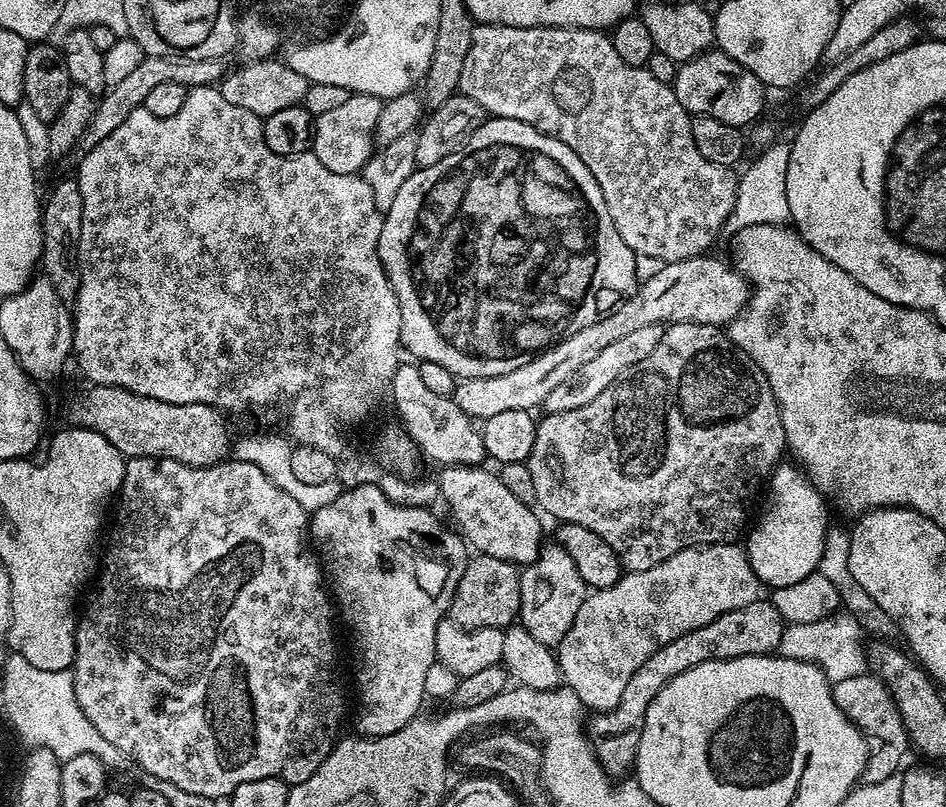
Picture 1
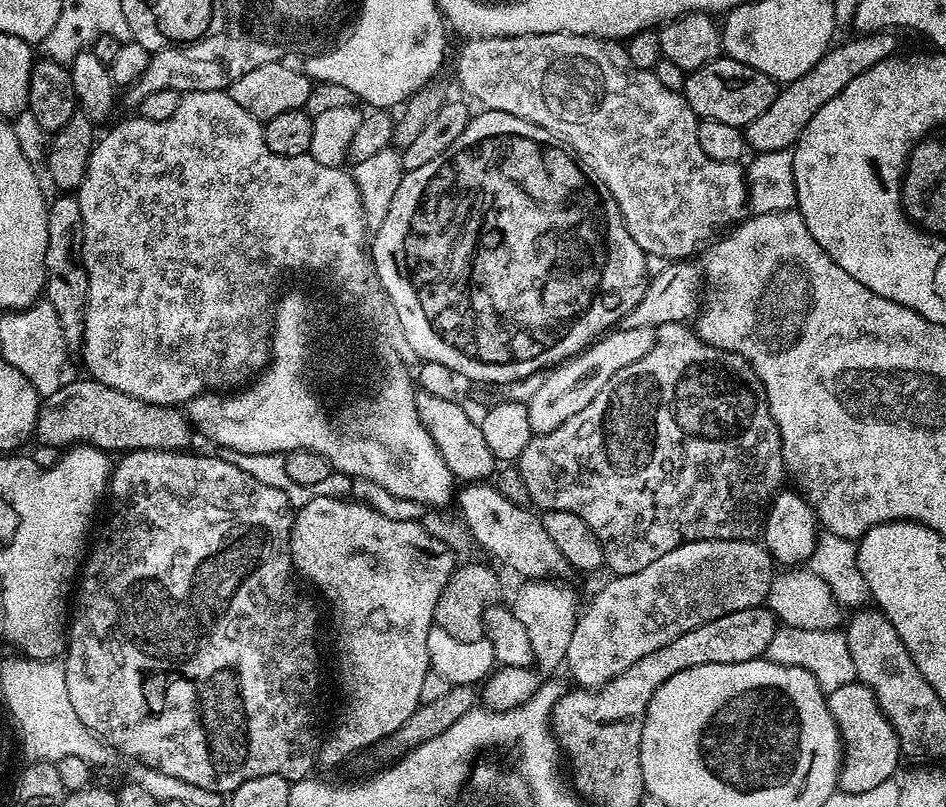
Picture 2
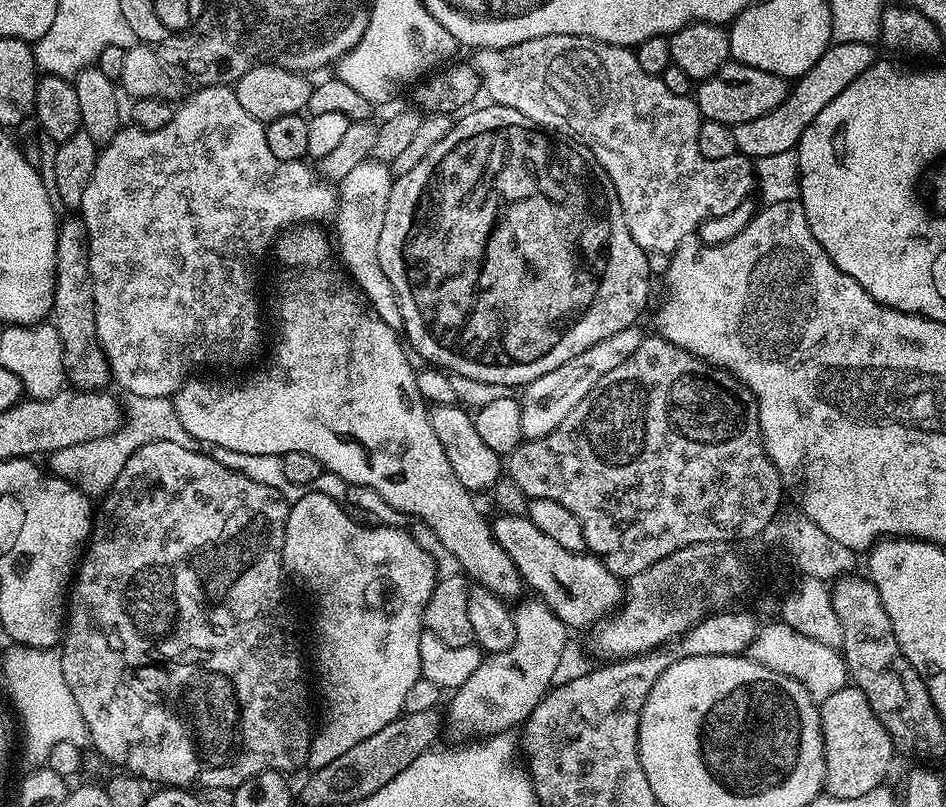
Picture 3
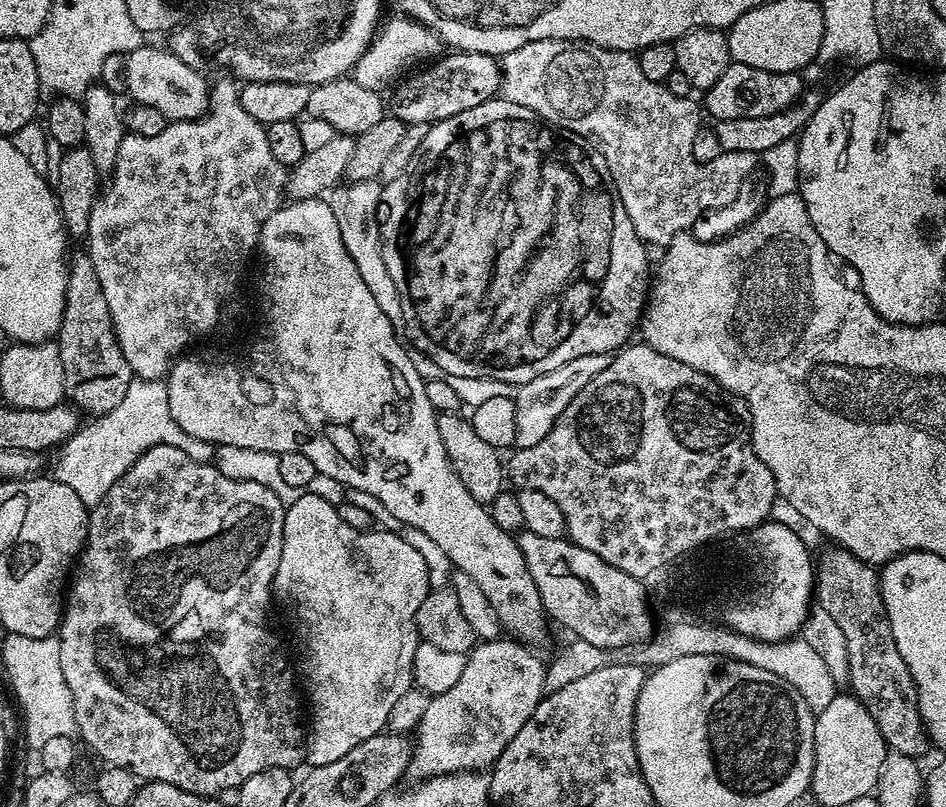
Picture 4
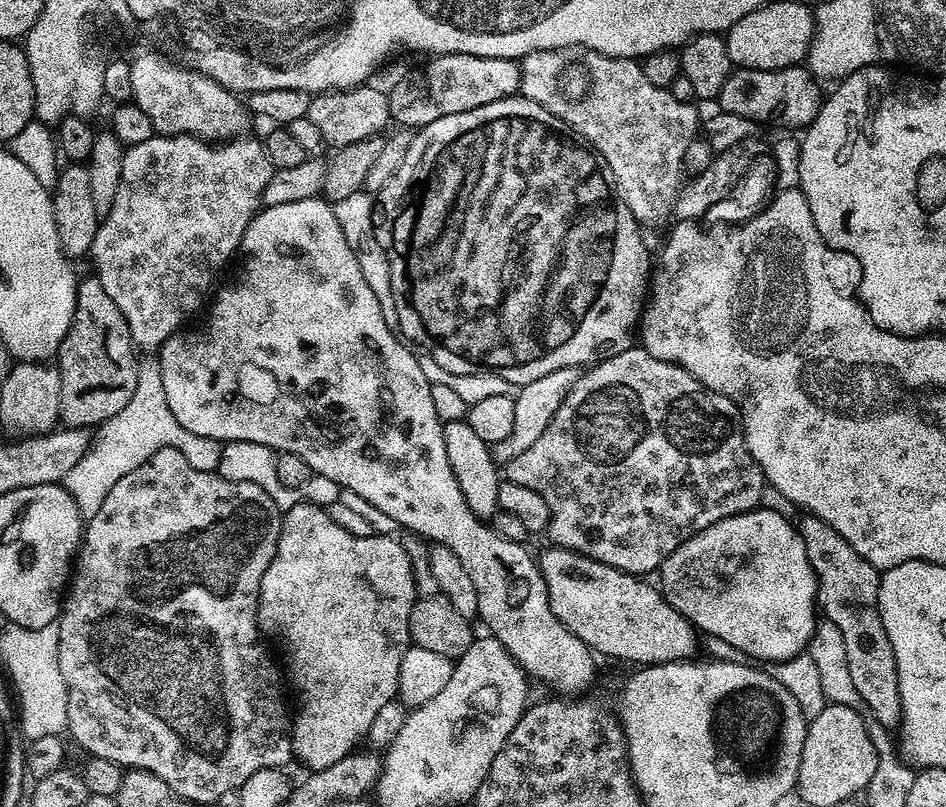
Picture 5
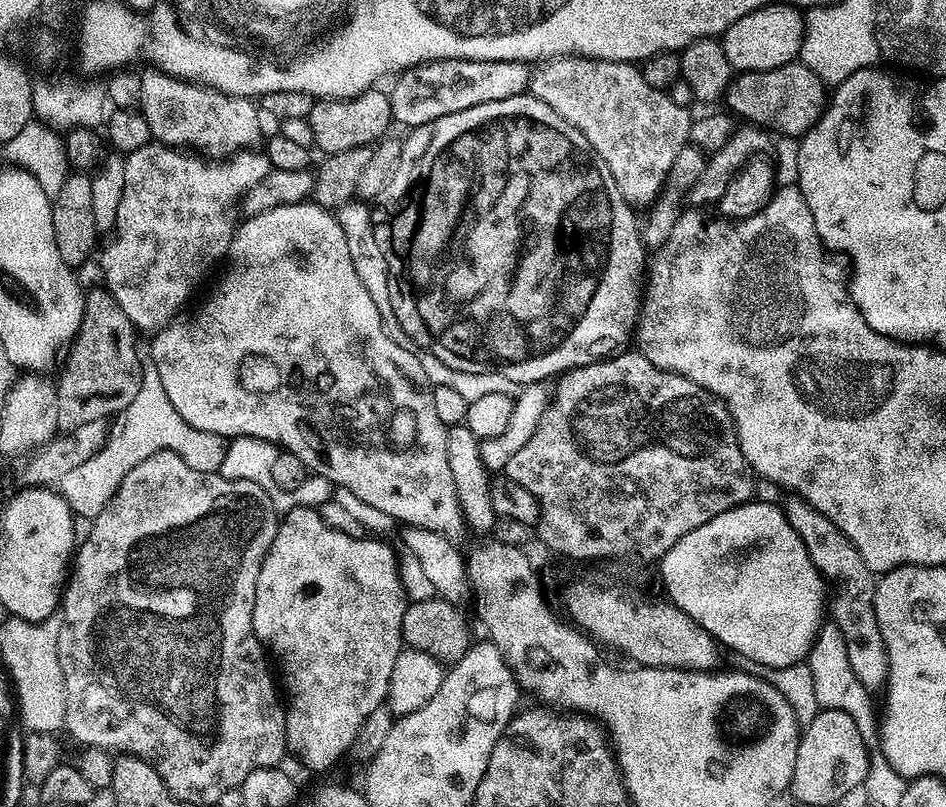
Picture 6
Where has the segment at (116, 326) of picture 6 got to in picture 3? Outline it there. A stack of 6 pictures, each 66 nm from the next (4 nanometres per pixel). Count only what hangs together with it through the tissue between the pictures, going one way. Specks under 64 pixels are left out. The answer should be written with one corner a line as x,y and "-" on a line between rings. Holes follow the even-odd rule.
68,214
68,217
59,221
56,230
56,285
54,286
54,298
50,323
58,330
58,338
62,338
62,350
64,351
64,366
66,380
71,387
82,392
99,392
109,387
112,380
112,372
108,369
108,359
100,348
96,337
96,311
94,310
94,286
92,275
88,265
88,231
83,219
76,214

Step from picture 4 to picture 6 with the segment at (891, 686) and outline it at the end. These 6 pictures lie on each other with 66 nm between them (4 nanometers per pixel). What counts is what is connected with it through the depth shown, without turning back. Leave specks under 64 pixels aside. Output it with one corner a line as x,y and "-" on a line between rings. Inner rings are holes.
795,494
787,495
782,502
784,513
787,516
787,521
790,522
795,532
802,538
803,544
806,546
807,553
810,554
810,560
821,572
821,575
827,579
834,579
840,582
840,590
837,592
833,602
830,602
830,616
832,622
842,631
842,636
846,638
846,650
849,655
850,666
854,669
854,674
864,688
875,690
876,687
883,687
888,676
888,655
885,652
885,643
882,642
881,631
878,630
877,612
874,610
873,600
876,593
876,576
866,566
865,560
859,554
857,548
843,534
842,530
826,518
821,511
806,502
800,496

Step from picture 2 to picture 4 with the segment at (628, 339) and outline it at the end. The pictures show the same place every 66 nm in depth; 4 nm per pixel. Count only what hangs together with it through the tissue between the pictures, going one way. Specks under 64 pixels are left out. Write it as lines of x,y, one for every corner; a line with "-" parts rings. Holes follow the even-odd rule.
586,354
582,358
574,358
570,362
558,366
558,370
550,370
530,382
519,385
515,399
516,417
518,418
515,447
538,446
538,442
542,442
542,438
546,438
546,434
550,434
550,430
558,422
562,410
566,410
566,406
570,406
570,402
574,402
577,394
594,377
602,374
602,370
606,370
609,362
609,354

